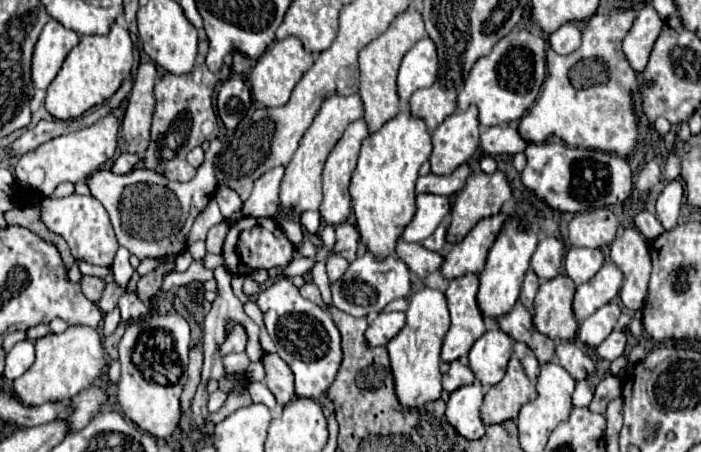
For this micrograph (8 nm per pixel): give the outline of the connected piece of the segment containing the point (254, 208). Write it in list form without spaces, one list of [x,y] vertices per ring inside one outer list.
[[[276,166],[268,170],[266,174],[262,174],[256,180],[250,198],[244,202],[242,214],[244,216],[274,216],[280,208],[278,192],[280,192],[282,176],[284,176],[284,166]]]

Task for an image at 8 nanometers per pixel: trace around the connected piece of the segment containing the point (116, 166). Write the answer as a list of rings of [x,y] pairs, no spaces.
[[[122,152],[122,154],[114,160],[114,164],[112,164],[112,172],[114,172],[114,174],[128,174],[138,162],[140,162],[140,156],[138,156],[138,154]]]

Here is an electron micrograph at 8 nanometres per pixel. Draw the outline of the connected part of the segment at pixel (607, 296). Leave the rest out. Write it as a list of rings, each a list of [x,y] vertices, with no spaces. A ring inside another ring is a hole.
[[[608,262],[596,272],[592,280],[578,286],[574,294],[576,320],[582,322],[590,314],[594,314],[600,306],[608,304],[620,292],[622,280],[624,280],[622,270],[614,262]]]

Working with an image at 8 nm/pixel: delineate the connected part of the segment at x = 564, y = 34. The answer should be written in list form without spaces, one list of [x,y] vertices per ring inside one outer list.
[[[562,24],[550,34],[550,48],[558,54],[572,54],[580,46],[580,30],[574,24]]]

